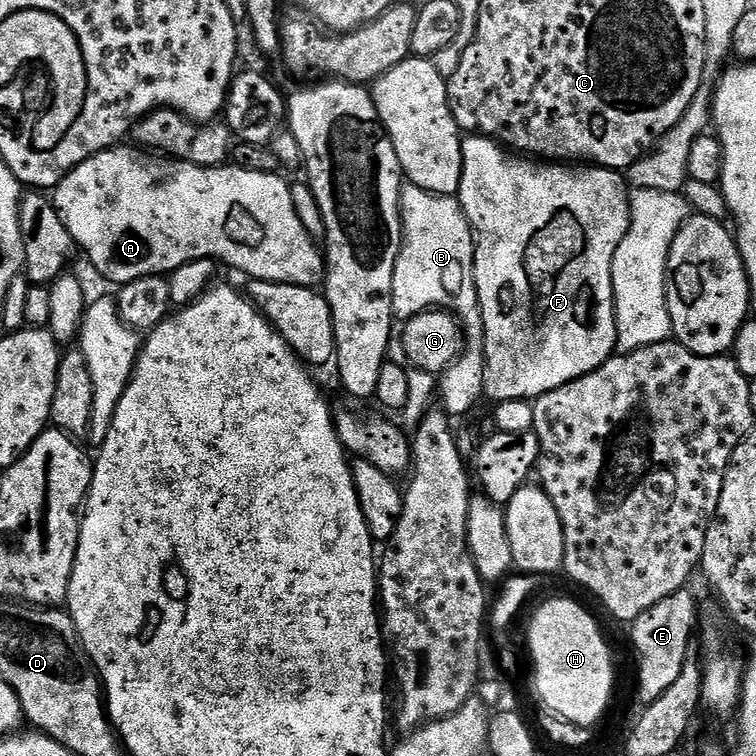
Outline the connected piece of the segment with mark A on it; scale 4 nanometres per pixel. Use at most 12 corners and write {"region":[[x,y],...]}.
{"region":[[108,148],[54,189],[116,286],[195,260],[316,288],[283,175]]}

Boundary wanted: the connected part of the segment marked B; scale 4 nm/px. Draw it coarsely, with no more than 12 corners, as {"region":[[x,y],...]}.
{"region":[[400,189],[392,315],[447,310],[449,417],[484,396],[476,242],[456,196]]}

